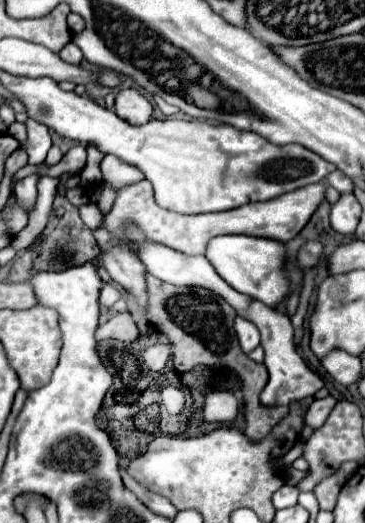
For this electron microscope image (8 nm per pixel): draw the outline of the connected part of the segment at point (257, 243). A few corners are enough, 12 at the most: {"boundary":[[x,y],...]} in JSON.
{"boundary":[[221,235],[205,257],[239,293],[271,309],[291,279],[285,243]]}

